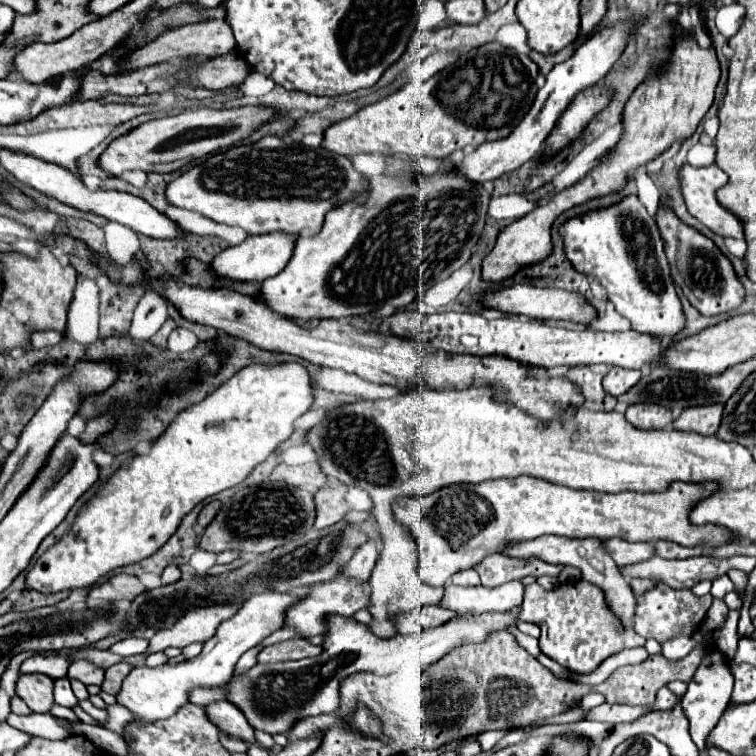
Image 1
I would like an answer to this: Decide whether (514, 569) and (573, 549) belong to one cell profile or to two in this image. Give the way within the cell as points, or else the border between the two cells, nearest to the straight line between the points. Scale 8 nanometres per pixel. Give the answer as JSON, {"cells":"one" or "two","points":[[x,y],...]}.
{"cells":"two","points":[[501,552],[504,556],[509,556],[515,559],[539,558],[541,561],[550,564],[561,564],[562,566],[565,566]]}

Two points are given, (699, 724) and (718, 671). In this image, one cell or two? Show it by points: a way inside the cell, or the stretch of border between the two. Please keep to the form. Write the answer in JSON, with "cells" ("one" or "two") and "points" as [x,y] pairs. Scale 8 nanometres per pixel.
{"cells":"one","points":[[720,704]]}

